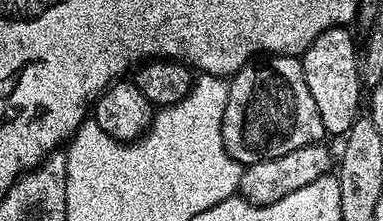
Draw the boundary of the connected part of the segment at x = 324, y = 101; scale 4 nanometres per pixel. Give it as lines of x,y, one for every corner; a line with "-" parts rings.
347,26
329,28
321,32
321,36
317,36
317,40
313,40
313,44
309,44
309,48
301,55
305,84
309,84
309,92
313,95
313,101
317,103
321,124
328,135
346,136
361,114
359,110
361,54
358,49
355,51
355,38
349,31

